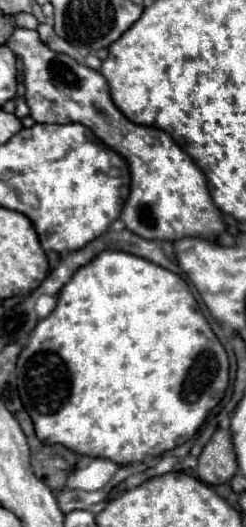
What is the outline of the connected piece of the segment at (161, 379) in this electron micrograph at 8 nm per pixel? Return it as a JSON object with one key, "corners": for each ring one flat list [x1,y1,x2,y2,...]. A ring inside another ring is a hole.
{"corners":[[103,251,91,263,79,267,71,281,63,287,57,299,57,307,53,313,37,323,37,327,29,335,27,347,21,351,17,361,17,381,19,381,19,397,35,423,35,433,45,443,59,443,71,449,77,455,89,457,107,457,117,465,129,465,133,461,143,461,147,455,161,455,171,451,185,441,189,441,199,427,205,423,211,409,223,399,229,385,229,359,227,353,211,331,205,315,199,311,195,297,191,295,189,285,173,271,155,265,143,257,125,253,125,251]]}

